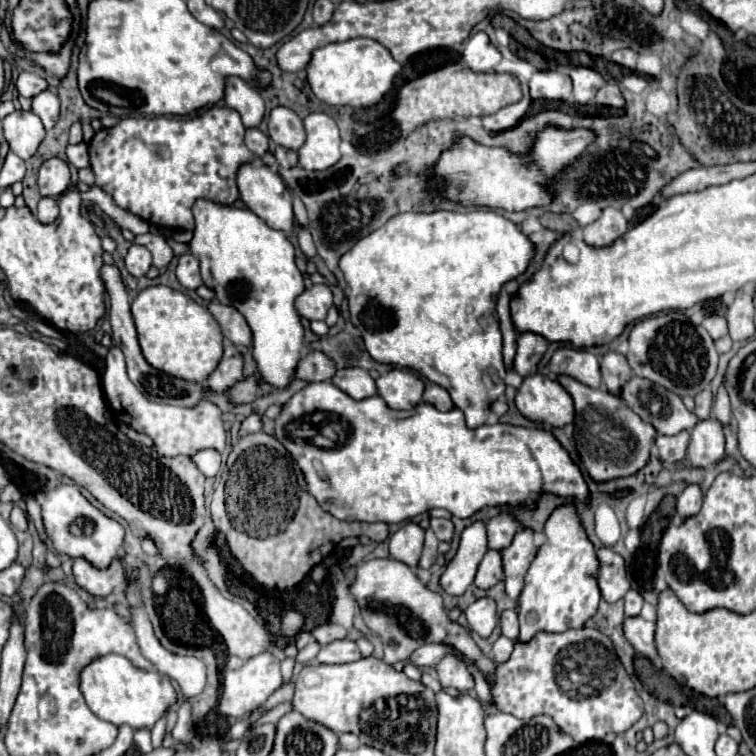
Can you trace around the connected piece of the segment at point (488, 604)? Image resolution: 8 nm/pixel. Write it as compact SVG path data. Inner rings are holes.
M480 598L474 604L466 608L466 620L472 632L476 632L482 638L488 638L492 630L498 624L498 614L496 614L496 602L492 598Z

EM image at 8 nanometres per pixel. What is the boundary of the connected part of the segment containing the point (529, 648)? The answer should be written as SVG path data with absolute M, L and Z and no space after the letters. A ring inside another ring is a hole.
M596 628L566 630L562 634L538 632L530 642L514 644L512 658L504 664L496 664L496 672L486 678L492 686L494 704L516 718L532 718L538 714L550 716L566 734L574 738L576 744L586 740L602 740L608 732L622 734L638 722L644 712L642 700L634 690L632 680L618 660L614 660L610 638Z

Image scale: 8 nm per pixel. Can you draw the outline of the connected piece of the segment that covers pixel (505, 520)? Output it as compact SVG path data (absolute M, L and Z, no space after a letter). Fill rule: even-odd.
M502 512L502 514L494 516L486 524L488 548L490 550L496 550L496 552L504 550L506 546L510 546L510 542L512 542L512 538L514 538L516 532L518 532L518 522L510 514Z

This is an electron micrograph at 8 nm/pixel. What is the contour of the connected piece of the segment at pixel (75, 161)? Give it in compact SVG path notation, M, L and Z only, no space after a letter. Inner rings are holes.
M84 142L72 146L72 160L68 160L74 168L86 168L88 166L88 146Z

